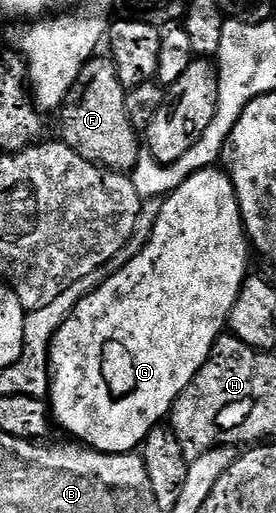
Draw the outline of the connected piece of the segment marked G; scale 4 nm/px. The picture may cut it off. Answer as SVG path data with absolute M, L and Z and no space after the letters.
M217 166L200 168L198 172L192 172L177 189L164 197L162 213L159 214L154 232L141 253L128 260L112 276L108 276L94 292L82 298L73 308L72 314L57 327L48 350L51 379L47 397L56 423L58 420L73 435L70 437L76 438L82 445L96 448L99 452L132 452L144 444L148 432L158 427L164 421L161 420L164 416L166 419L172 413L173 404L179 398L179 394L195 378L197 371L208 362L213 343L226 331L229 315L235 306L235 298L239 298L239 290L250 271L249 252L251 253L249 237L245 234L245 224L241 220L239 202L235 198L235 190L229 175Z

